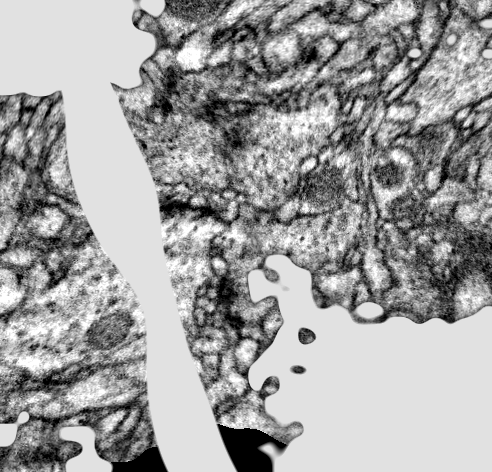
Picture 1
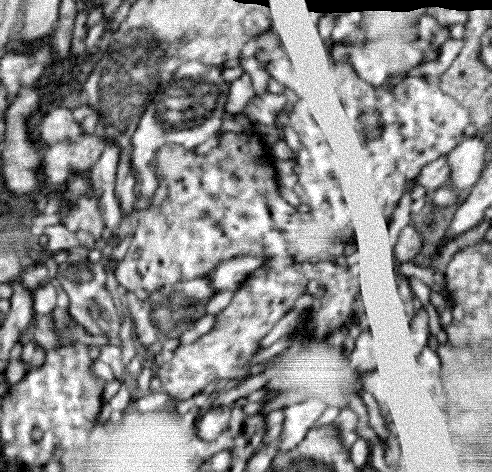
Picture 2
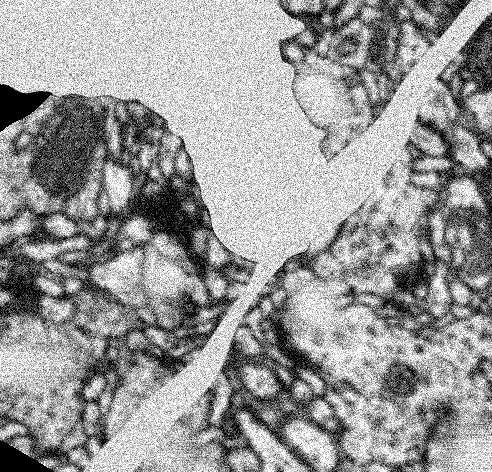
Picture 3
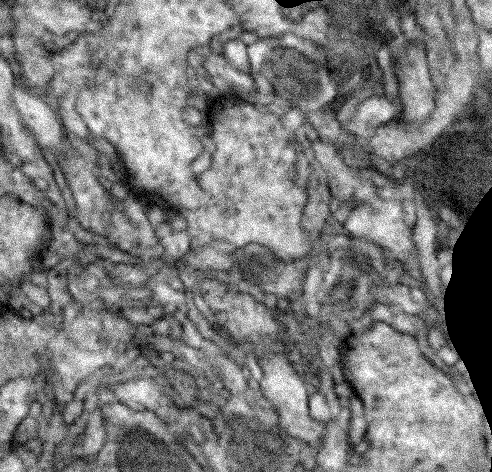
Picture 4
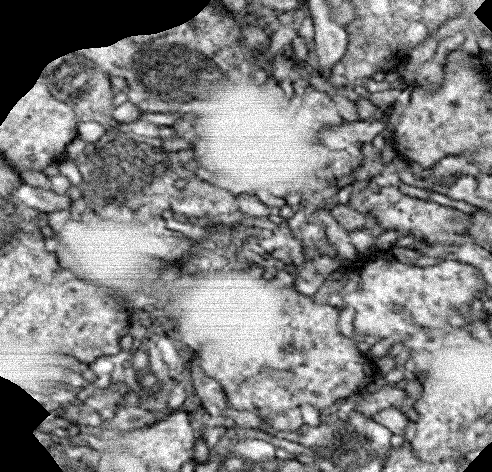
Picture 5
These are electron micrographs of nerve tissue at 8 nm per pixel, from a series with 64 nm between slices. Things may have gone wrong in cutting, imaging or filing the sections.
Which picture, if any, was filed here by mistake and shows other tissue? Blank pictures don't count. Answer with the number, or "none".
none

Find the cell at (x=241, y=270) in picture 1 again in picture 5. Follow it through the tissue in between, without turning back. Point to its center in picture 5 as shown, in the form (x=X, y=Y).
(x=294, y=353)

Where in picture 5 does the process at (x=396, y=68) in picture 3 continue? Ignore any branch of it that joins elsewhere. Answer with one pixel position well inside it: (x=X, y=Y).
(x=168, y=443)

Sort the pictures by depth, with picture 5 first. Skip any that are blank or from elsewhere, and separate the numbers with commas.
5, 4, 3, 2, 1

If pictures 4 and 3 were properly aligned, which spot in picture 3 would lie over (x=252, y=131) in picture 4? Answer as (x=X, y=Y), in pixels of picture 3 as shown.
(x=397, y=244)

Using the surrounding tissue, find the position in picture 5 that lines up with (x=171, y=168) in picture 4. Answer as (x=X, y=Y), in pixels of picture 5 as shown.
(x=365, y=297)

